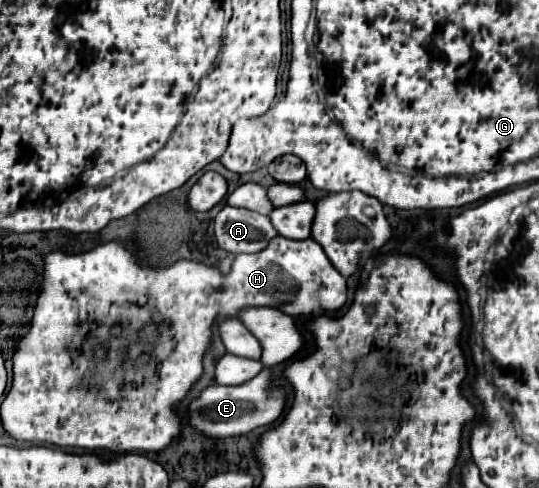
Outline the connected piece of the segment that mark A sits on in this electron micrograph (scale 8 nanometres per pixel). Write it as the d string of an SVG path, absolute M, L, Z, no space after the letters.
M223 206L215 218L217 244L231 254L261 252L273 236L277 234L267 216L245 208Z

